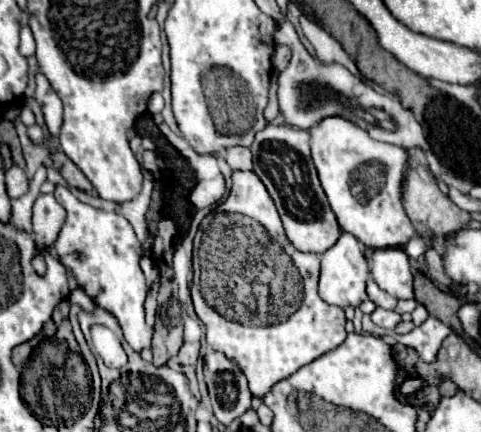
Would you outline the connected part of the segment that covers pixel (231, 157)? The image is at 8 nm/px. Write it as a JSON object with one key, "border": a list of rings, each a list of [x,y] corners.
{"border":[[[232,146],[224,150],[224,158],[232,170],[252,170],[252,154],[250,148]]]}

